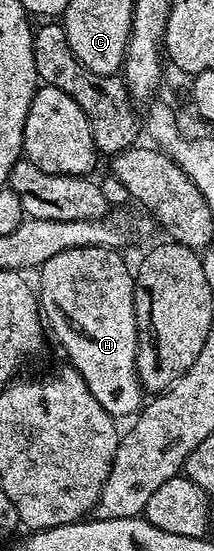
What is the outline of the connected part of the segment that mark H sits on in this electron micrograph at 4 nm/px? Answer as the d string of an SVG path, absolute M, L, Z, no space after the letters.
M106 246L67 248L39 267L39 309L48 329L49 326L53 329L58 344L69 357L66 358L68 365L74 366L79 376L83 376L91 396L95 396L101 407L117 420L121 420L124 414L136 415L143 405L143 387L137 377L137 314L133 311L135 278L131 266L121 256Z

